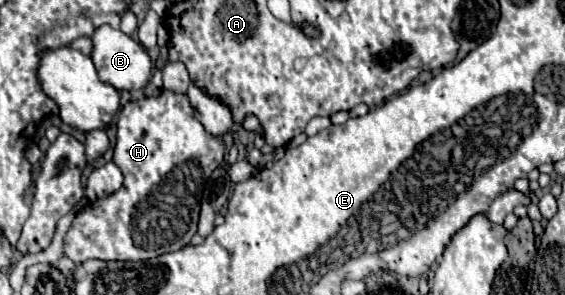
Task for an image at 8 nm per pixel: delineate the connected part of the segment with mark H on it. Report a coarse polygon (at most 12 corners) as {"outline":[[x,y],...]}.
{"outline":[[185,93],[129,101],[119,191],[79,211],[75,263],[145,261],[197,233],[225,143]]}

